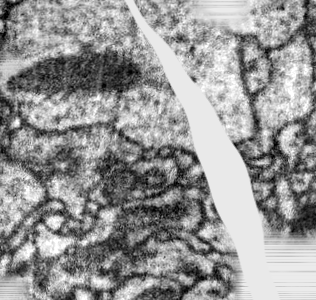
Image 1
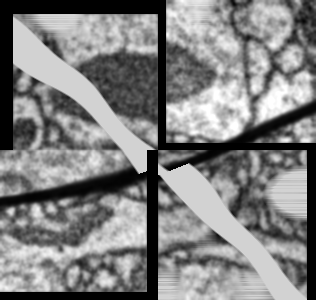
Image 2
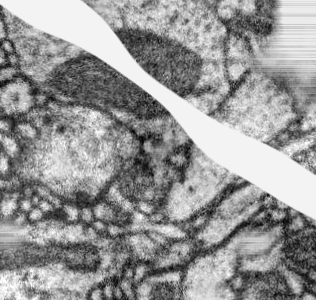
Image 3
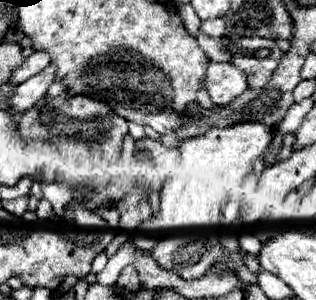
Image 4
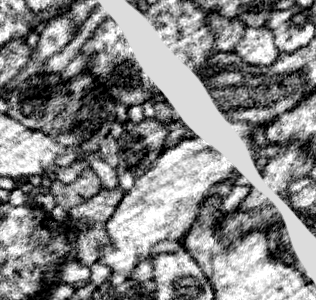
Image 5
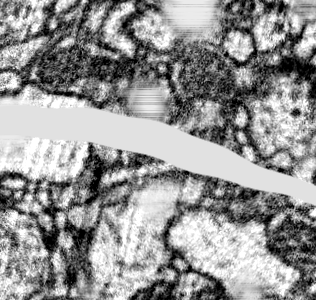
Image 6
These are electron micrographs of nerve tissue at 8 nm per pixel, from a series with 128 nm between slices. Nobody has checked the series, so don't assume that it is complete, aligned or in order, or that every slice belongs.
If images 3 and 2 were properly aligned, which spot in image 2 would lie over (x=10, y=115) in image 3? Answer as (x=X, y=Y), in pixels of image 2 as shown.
(x=23, y=139)

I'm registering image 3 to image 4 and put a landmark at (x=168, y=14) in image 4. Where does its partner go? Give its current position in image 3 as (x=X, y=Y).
(x=185, y=0)

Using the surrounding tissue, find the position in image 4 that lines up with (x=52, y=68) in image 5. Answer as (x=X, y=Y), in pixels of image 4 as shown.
(x=57, y=72)

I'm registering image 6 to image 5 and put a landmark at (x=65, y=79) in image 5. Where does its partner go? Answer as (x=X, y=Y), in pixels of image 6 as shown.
(x=83, y=57)

